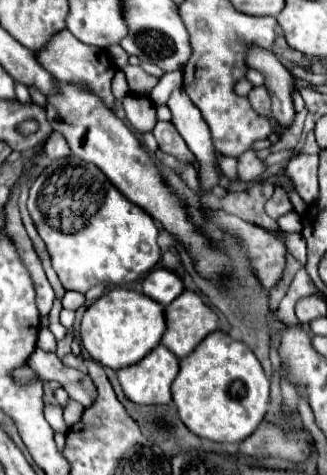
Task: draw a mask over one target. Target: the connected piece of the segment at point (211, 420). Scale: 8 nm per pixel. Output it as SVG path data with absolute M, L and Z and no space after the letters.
M214 331L206 337L188 357L180 361L180 373L172 383L172 397L178 407L182 423L198 437L216 441L216 443L242 443L250 433L256 431L260 421L268 411L270 381L248 345L232 339L228 333Z

